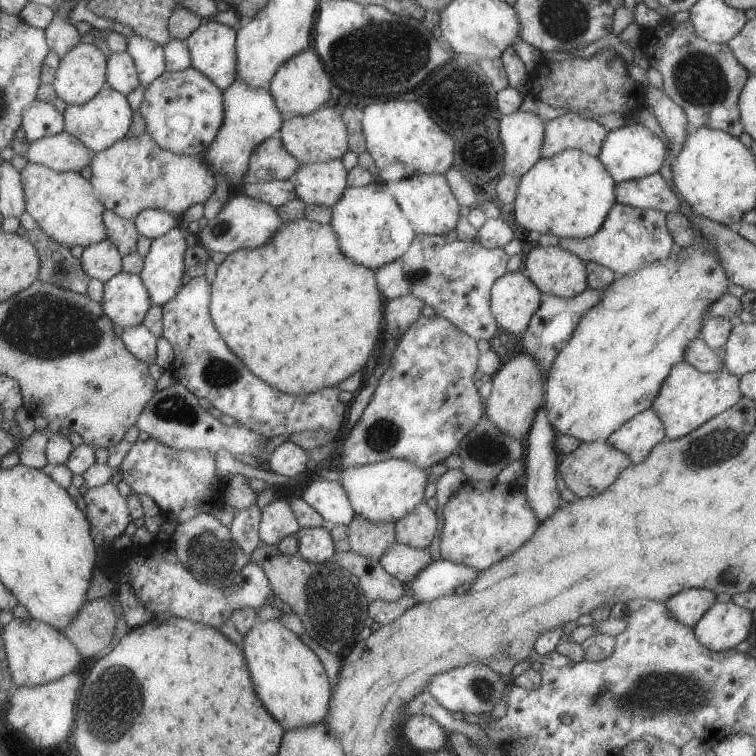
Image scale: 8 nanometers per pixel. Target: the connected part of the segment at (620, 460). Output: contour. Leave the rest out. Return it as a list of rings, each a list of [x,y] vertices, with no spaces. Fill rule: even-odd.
[[[598,441],[582,443],[575,451],[565,455],[558,466],[558,472],[567,488],[572,490],[576,498],[580,499],[601,493],[630,464],[632,464],[631,460],[623,452],[620,452],[607,442]]]

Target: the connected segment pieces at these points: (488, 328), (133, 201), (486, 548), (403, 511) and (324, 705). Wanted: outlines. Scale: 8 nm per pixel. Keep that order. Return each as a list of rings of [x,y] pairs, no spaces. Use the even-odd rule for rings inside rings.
[[[420,233],[414,237],[410,248],[400,258],[381,266],[375,271],[375,275],[378,288],[388,300],[413,294],[421,298],[426,305],[430,305],[438,315],[448,319],[474,340],[491,342],[496,330],[498,330],[497,320],[491,311],[491,288],[496,280],[508,273],[506,264],[508,264],[509,259],[503,248],[487,249],[476,239],[466,241],[456,239],[454,242],[447,242],[445,236]]]
[[[146,130],[137,138],[123,138],[106,150],[92,154],[92,177],[90,182],[101,203],[120,218],[134,221],[144,209],[157,208],[176,216],[196,203],[205,203],[212,196],[220,176],[208,168],[202,156],[177,155],[160,148]]]
[[[467,480],[456,494],[445,502],[442,510],[444,525],[440,530],[440,556],[442,559],[463,563],[483,571],[499,563],[532,538],[541,520],[528,502],[525,489],[516,482]]]
[[[388,459],[374,464],[337,469],[339,483],[344,487],[356,515],[373,523],[394,523],[425,502],[424,489],[432,480],[429,470],[421,469],[404,459]]]
[[[278,619],[259,622],[243,637],[243,653],[258,698],[285,731],[324,721],[331,701],[332,681],[316,653]]]

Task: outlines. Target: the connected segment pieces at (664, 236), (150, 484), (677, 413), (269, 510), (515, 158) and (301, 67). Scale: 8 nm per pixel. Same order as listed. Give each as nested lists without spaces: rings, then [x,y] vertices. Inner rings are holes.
[[[616,202],[596,234],[585,239],[562,237],[559,245],[585,263],[604,265],[621,277],[640,270],[644,265],[666,260],[674,252],[676,244],[667,227],[667,214],[661,210],[641,209]]]
[[[154,437],[136,441],[125,456],[118,471],[122,480],[138,495],[152,498],[163,512],[163,518],[178,523],[186,522],[200,513],[224,504],[227,479],[221,480],[217,473],[215,452],[173,449]]]
[[[685,360],[675,364],[661,384],[659,395],[652,406],[664,423],[666,439],[674,440],[686,436],[712,417],[738,404],[743,397],[739,387],[740,380],[741,377],[726,370],[703,373]]]
[[[276,497],[261,513],[259,537],[262,542],[277,546],[284,538],[301,529],[291,504]]]
[[[518,110],[500,119],[500,136],[504,144],[503,174],[520,179],[542,158],[545,120]]]
[[[310,48],[287,60],[272,77],[268,90],[273,96],[278,110],[284,117],[292,115],[311,115],[317,108],[327,104],[330,100],[330,90],[334,84],[333,78],[328,74],[325,64],[319,54]]]

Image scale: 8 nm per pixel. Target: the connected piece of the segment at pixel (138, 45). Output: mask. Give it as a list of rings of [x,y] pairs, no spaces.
[[[140,35],[130,36],[126,40],[127,53],[134,59],[142,85],[149,85],[167,71],[165,48],[160,43]]]

